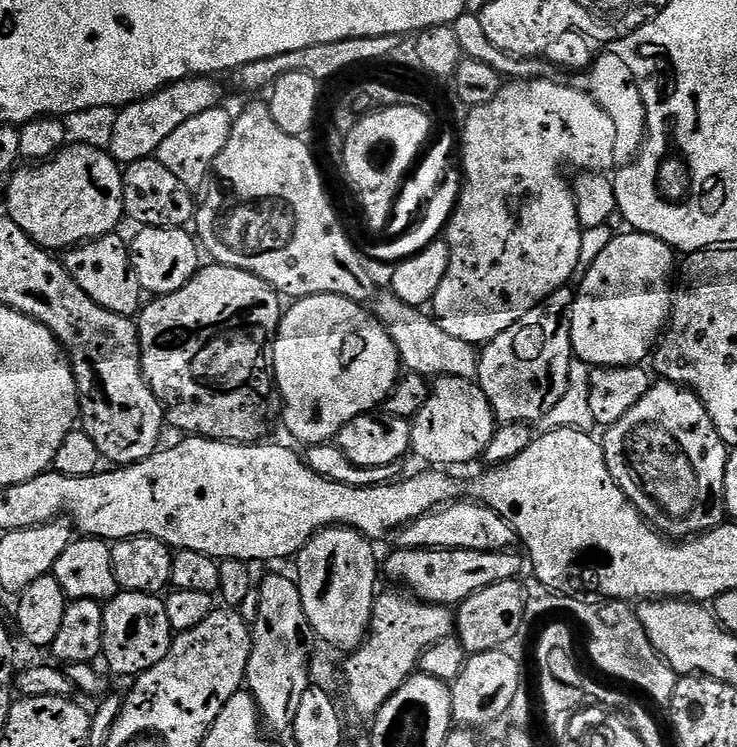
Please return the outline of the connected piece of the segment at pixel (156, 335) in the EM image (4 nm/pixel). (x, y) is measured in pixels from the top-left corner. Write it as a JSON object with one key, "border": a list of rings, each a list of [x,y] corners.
{"border":[[[215,262],[201,267],[199,272],[182,286],[182,290],[174,290],[174,294],[157,296],[149,299],[143,305],[138,316],[138,327],[140,329],[140,365],[144,371],[144,378],[152,387],[152,392],[164,406],[166,420],[180,431],[180,434],[191,434],[193,436],[205,436],[207,440],[226,440],[234,444],[250,444],[261,439],[260,436],[268,428],[268,408],[264,403],[268,395],[274,392],[274,373],[272,371],[272,341],[276,339],[276,331],[280,329],[280,317],[282,315],[282,297],[275,292],[267,282],[250,274],[246,270],[231,268],[225,264]]]}

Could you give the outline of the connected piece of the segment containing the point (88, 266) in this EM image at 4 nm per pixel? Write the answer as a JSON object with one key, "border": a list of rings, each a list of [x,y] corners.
{"border":[[[120,234],[100,236],[87,241],[71,250],[65,251],[62,263],[67,268],[70,278],[86,290],[86,294],[98,306],[110,310],[119,316],[135,317],[142,308],[142,289],[132,269],[132,253],[126,240]]]}

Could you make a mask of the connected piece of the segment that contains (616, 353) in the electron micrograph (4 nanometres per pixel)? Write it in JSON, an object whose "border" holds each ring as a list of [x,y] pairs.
{"border":[[[635,230],[625,231],[625,236],[616,236],[596,257],[592,260],[592,265],[588,269],[585,267],[584,284],[588,288],[592,288],[589,292],[576,292],[576,301],[572,307],[572,350],[577,361],[585,360],[588,366],[599,366],[601,368],[627,368],[629,366],[639,365],[644,359],[649,359],[650,353],[657,347],[658,341],[661,339],[662,333],[665,331],[666,325],[669,323],[672,314],[672,298],[674,295],[674,268],[672,272],[672,256],[673,249],[669,248],[658,238],[647,236],[645,232]]]}

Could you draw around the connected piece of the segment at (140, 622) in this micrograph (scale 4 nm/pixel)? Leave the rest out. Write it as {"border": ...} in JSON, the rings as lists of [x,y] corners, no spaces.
{"border":[[[120,590],[104,604],[102,660],[108,663],[110,671],[129,678],[142,675],[166,658],[173,639],[170,618],[166,618],[166,606],[159,595]]]}

